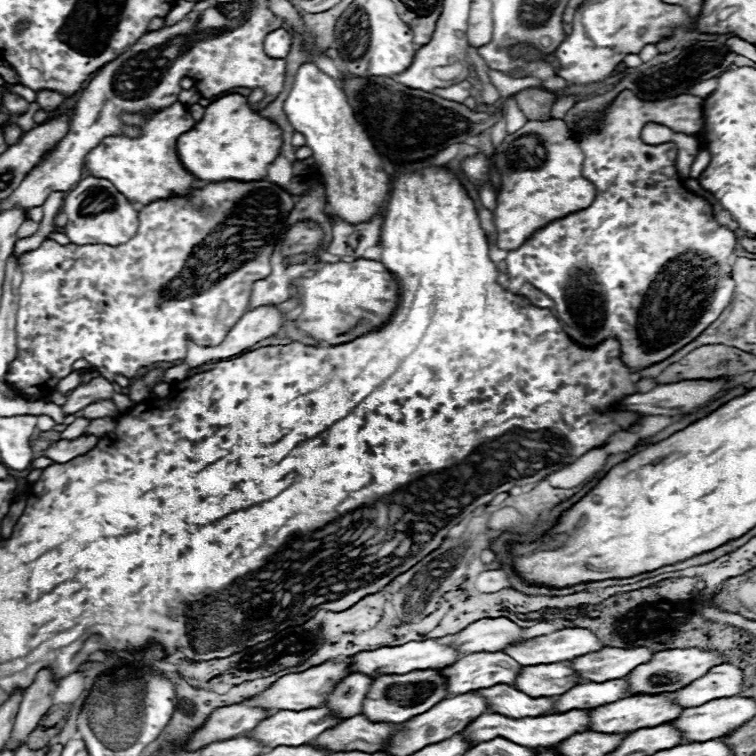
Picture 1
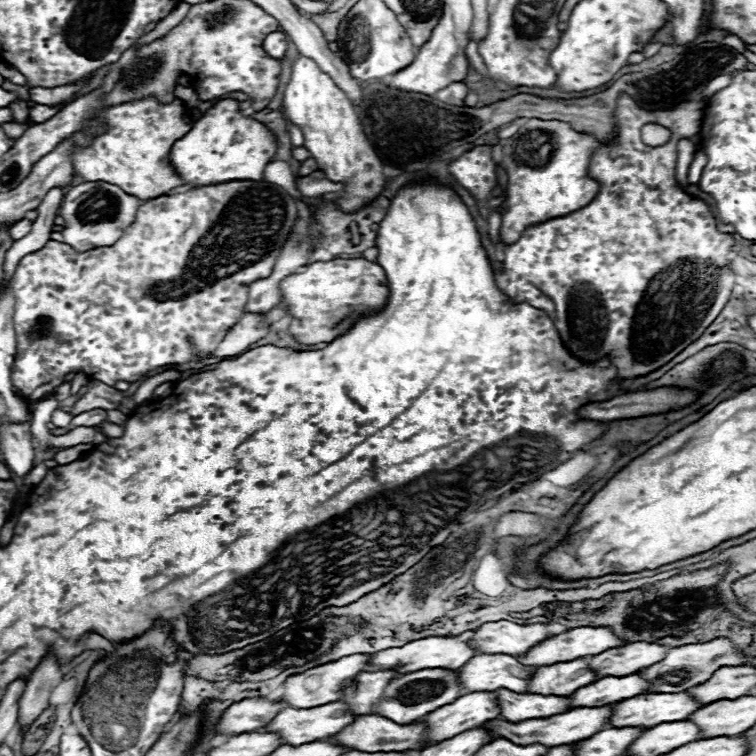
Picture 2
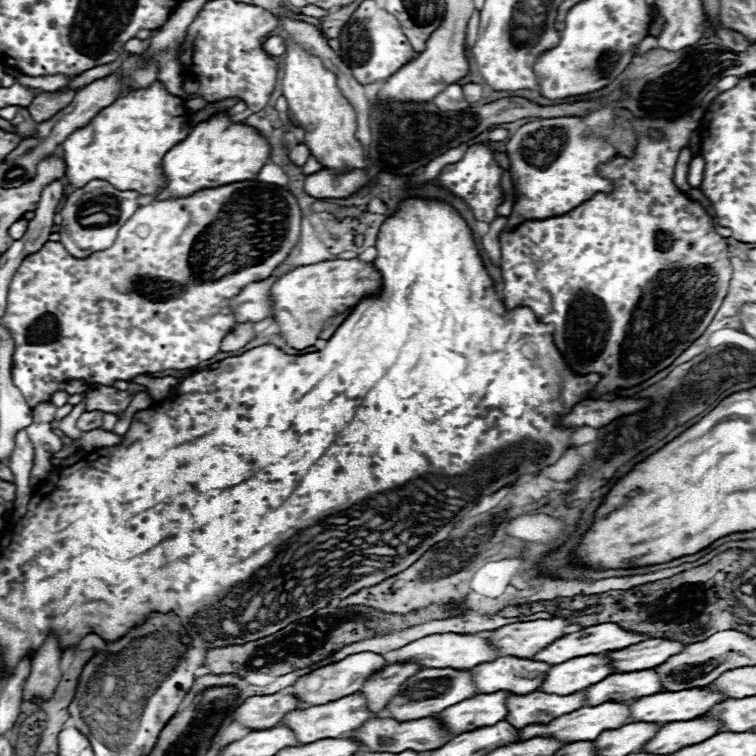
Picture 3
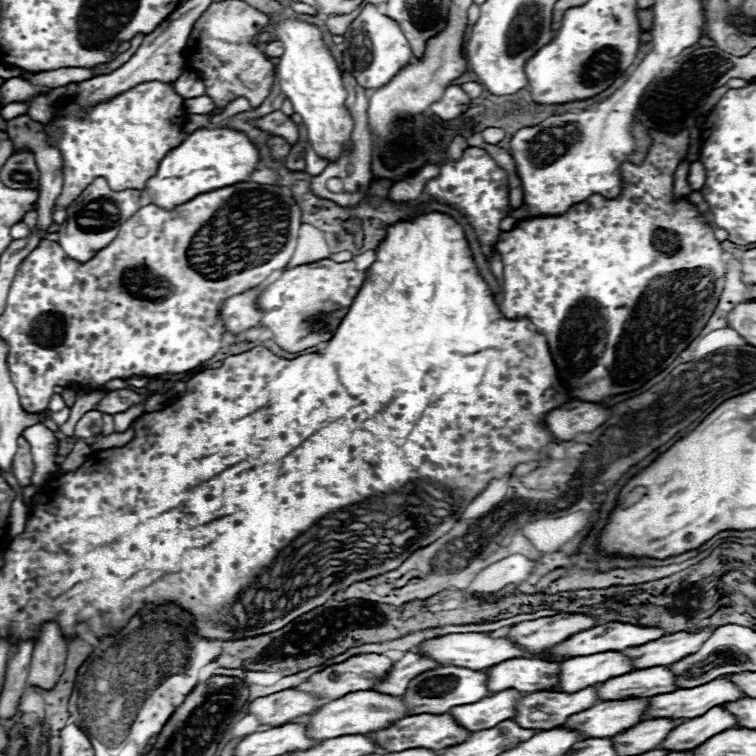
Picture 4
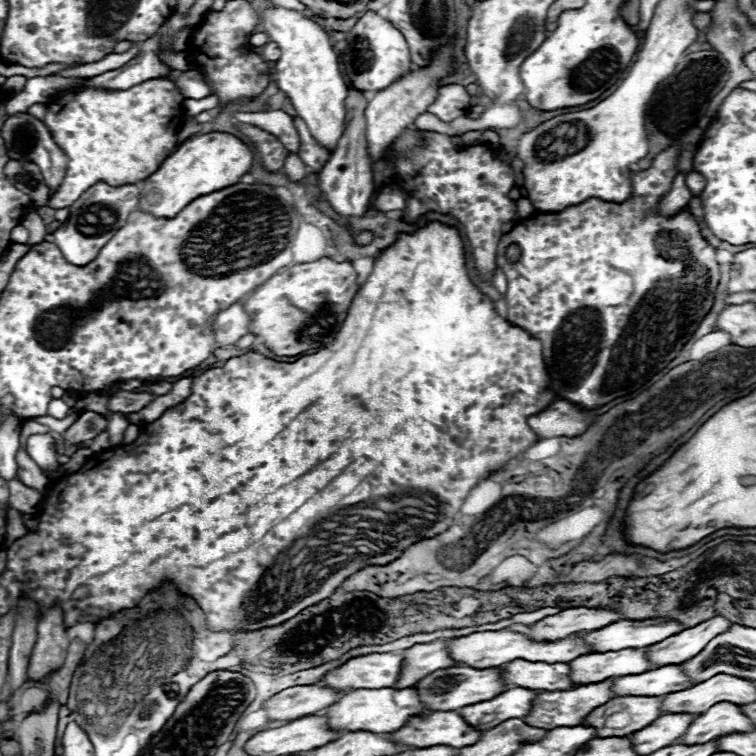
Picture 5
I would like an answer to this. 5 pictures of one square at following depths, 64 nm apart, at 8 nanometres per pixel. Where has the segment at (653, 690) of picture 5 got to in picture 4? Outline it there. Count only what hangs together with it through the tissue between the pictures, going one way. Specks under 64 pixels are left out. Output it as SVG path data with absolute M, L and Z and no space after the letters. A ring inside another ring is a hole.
M646 668L634 670L622 676L614 676L598 684L598 700L628 700L628 698L650 698L676 690L674 674L668 668Z

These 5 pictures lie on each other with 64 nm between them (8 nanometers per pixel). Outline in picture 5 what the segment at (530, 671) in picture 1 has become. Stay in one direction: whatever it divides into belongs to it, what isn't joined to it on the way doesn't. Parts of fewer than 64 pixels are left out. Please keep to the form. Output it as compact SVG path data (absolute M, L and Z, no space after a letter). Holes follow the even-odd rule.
M636 648L592 652L578 656L570 662L570 680L574 688L578 684L594 684L594 680L606 680L606 676L626 676L650 670L644 652Z

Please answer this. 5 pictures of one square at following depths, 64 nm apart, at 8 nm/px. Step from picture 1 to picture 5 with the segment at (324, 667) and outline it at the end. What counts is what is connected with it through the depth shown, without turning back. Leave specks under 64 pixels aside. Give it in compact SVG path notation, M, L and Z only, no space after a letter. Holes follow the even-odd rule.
M390 652L366 654L348 660L336 670L326 672L326 676L314 684L338 688L342 692L358 688L386 688L392 686L400 674L402 656Z

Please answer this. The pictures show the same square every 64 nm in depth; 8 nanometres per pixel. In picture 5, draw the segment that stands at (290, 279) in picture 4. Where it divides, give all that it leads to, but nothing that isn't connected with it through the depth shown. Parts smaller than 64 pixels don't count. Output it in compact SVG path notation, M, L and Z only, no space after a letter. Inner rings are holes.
M330 258L284 268L248 296L244 308L254 316L248 332L262 336L264 344L278 356L296 356L328 346L334 342L358 290L356 278L350 262L334 262Z

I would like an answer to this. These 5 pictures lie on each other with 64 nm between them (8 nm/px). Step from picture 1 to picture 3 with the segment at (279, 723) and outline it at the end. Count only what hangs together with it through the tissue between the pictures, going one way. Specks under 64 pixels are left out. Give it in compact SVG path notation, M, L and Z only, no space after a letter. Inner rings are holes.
M354 694L344 696L340 700L334 700L334 702L326 702L326 704L320 704L320 706L310 706L310 708L298 710L298 712L288 712L280 720L280 726L288 726L294 732L294 736L300 744L316 742L316 740L322 740L322 738L338 738L338 736L344 736L346 732L352 732L352 730L360 728L362 722L372 718L372 714L366 710L364 704L366 702L364 702L362 696L354 696Z

